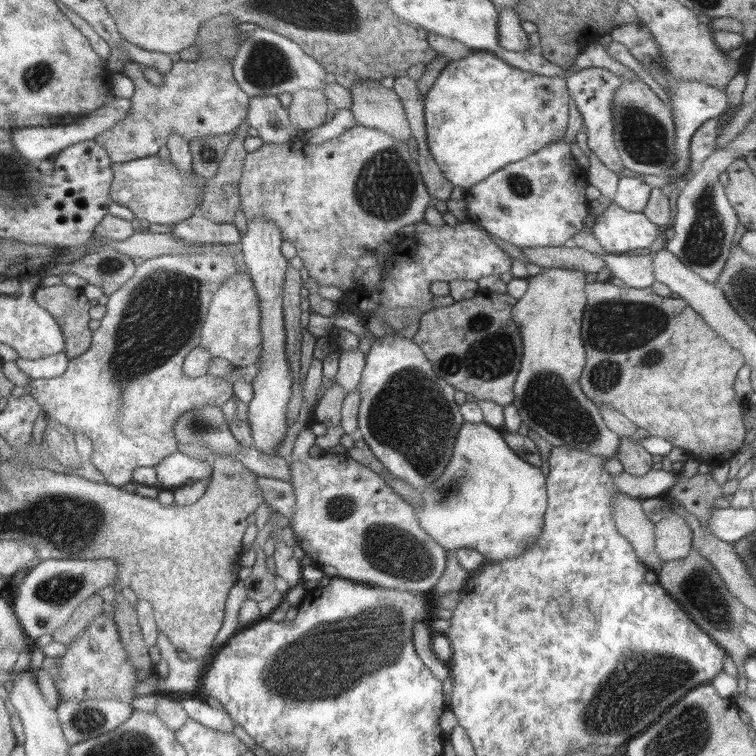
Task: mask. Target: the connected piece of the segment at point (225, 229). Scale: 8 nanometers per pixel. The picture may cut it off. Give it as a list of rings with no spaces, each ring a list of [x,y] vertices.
[[[199,214],[173,226],[169,234],[188,244],[238,245],[240,231],[232,223],[214,223]]]

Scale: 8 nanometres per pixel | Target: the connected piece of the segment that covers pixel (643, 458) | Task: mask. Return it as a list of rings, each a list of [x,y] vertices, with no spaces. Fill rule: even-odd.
[[[637,436],[621,437],[616,459],[624,465],[623,470],[634,477],[642,477],[653,466],[652,455],[638,445]]]

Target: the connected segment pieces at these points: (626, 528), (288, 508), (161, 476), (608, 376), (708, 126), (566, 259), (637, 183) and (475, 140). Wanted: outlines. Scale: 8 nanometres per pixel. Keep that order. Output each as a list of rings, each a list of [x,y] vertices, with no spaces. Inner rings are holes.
[[[616,493],[612,502],[618,532],[630,541],[639,560],[646,567],[660,570],[663,562],[656,552],[655,522],[643,511],[642,500]]]
[[[256,476],[256,482],[262,490],[264,502],[283,514],[288,520],[293,520],[296,506],[296,496],[289,482],[270,477]]]
[[[179,451],[166,456],[155,468],[158,474],[157,488],[169,491],[186,485],[188,480],[196,481],[206,476],[211,477],[211,473],[214,472],[212,460],[196,461]]]
[[[610,280],[588,283],[585,286],[585,291],[587,305],[584,309],[581,337],[585,345],[587,361],[579,380],[580,388],[583,389],[585,395],[599,408],[605,404],[605,406],[618,410],[618,413],[624,414],[637,428],[645,429],[651,436],[668,440],[673,447],[684,449],[688,454],[697,455],[703,463],[717,466],[729,462],[739,453],[748,432],[744,425],[744,411],[748,406],[748,401],[738,400],[734,394],[734,388],[732,388],[732,382],[736,380],[737,372],[745,364],[744,355],[725,338],[722,338],[717,330],[708,326],[708,323],[683,298],[670,296],[664,298],[656,294],[652,287],[619,287],[610,283]]]
[[[717,117],[707,120],[693,132],[690,143],[689,168],[700,170],[706,158],[715,151],[716,139],[719,135],[717,128]]]
[[[571,245],[556,247],[521,248],[528,262],[547,268],[580,269],[584,272],[600,272],[606,267],[604,260],[583,248]]]
[[[620,176],[613,202],[628,212],[642,212],[647,205],[652,189],[640,177]]]
[[[474,50],[464,58],[451,60],[423,97],[430,152],[454,187],[466,190],[502,167],[565,138],[571,100],[565,77],[540,76],[510,65],[492,51]]]

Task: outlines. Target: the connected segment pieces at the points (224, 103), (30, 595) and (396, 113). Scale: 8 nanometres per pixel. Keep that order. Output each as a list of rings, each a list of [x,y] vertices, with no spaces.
[[[204,58],[197,61],[180,60],[173,63],[172,69],[162,75],[164,85],[152,85],[140,70],[138,63],[128,61],[123,67],[124,75],[134,81],[135,91],[131,96],[131,109],[124,120],[119,120],[113,128],[98,136],[95,141],[110,155],[114,163],[133,161],[134,159],[156,155],[162,145],[167,144],[170,133],[176,133],[190,142],[193,138],[201,136],[214,136],[234,133],[247,119],[249,113],[249,97],[234,79],[232,64],[225,58]]]
[[[42,560],[30,569],[17,589],[12,605],[24,632],[33,640],[53,634],[59,626],[65,625],[74,609],[98,589],[113,585],[118,574],[114,560]]]
[[[362,81],[350,92],[356,124],[381,130],[400,142],[410,141],[413,132],[396,91],[384,88],[380,81]]]

